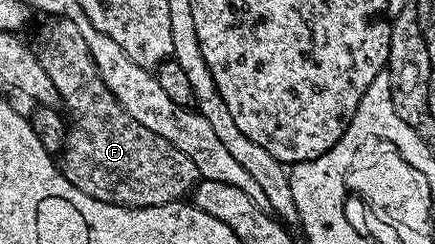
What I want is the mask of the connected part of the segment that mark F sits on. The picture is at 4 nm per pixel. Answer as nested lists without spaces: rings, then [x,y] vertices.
[[[66,16],[47,19],[47,24],[32,40],[32,47],[40,66],[48,70],[48,78],[52,78],[52,86],[56,86],[58,99],[65,115],[68,117],[66,148],[60,157],[63,174],[88,198],[107,200],[110,204],[119,204],[125,208],[164,208],[173,205],[181,196],[189,197],[193,193],[200,177],[196,170],[196,162],[188,158],[168,138],[148,130],[148,126],[140,126],[116,102],[116,98],[98,79],[97,72],[92,70],[88,42],[84,42],[84,34],[80,34],[80,26]]]

